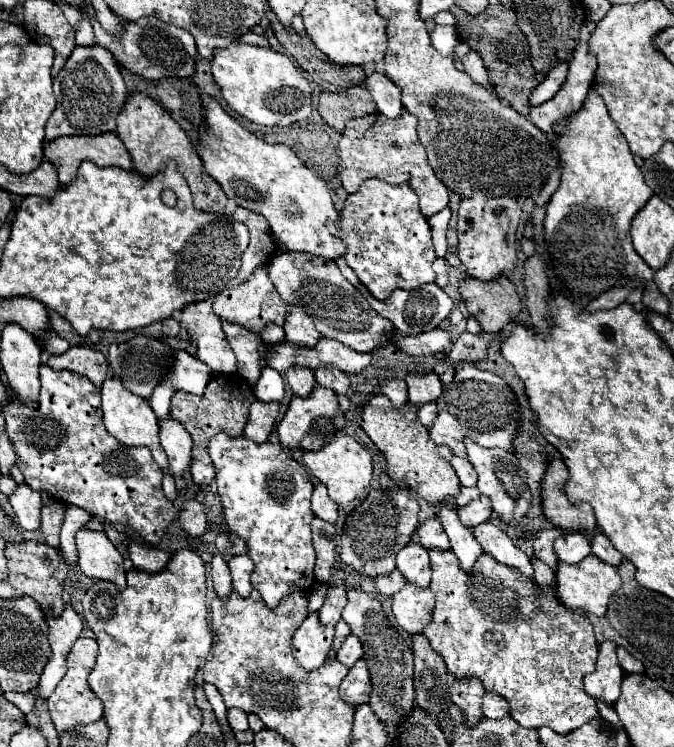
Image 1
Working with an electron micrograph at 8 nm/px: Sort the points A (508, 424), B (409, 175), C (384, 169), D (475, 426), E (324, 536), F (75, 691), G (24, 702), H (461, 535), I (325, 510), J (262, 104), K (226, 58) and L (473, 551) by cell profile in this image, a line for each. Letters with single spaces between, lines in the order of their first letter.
A D
B C
E
F
G
H L
I
J K

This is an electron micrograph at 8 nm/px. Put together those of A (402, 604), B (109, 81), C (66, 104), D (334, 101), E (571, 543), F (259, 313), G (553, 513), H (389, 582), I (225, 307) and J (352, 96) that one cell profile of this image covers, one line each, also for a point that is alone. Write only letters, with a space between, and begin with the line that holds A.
A
B C
D J
E
F I
G
H

